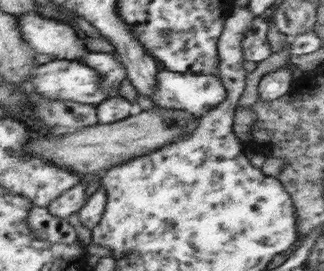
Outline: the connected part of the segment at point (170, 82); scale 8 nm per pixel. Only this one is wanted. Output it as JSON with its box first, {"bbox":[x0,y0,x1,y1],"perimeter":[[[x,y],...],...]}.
{"bbox":[151,68,228,122],"perimeter":[[[162,68],[157,72],[157,88],[151,100],[156,106],[169,110],[185,110],[195,122],[205,117],[213,108],[219,106],[228,96],[220,77],[211,74],[178,73]]]}

